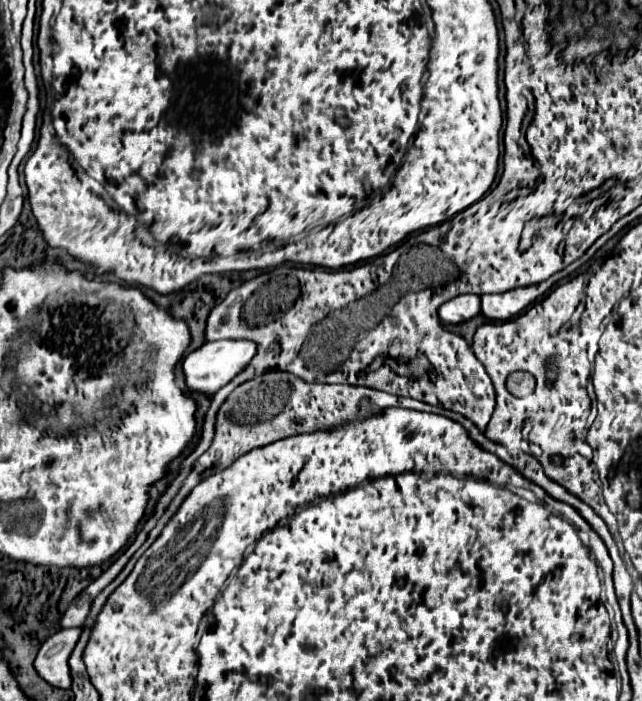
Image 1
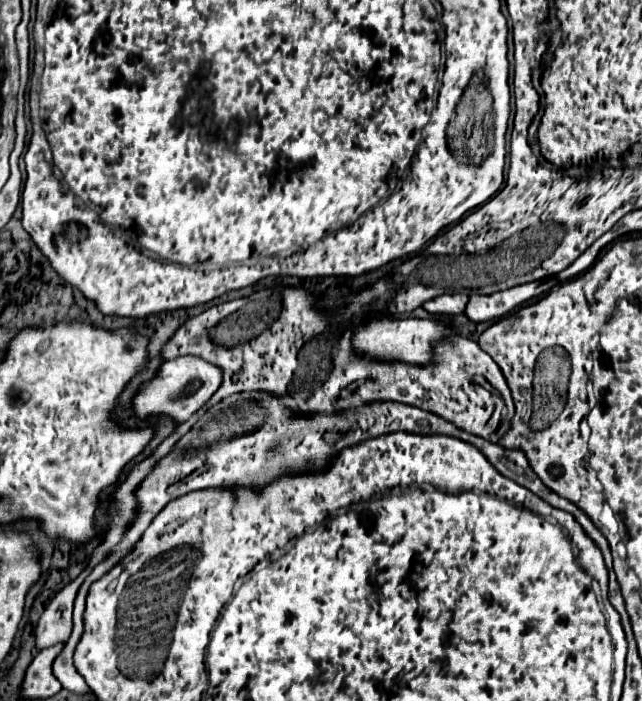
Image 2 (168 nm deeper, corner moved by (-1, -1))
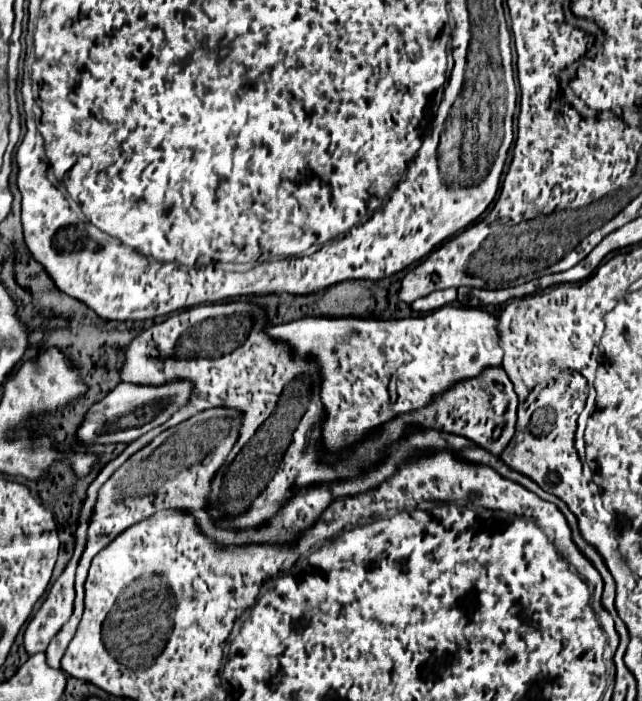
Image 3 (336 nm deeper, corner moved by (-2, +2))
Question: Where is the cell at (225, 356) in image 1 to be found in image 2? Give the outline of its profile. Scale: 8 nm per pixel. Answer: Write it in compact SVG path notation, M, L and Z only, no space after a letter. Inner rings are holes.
M176 358L174 362L164 362L158 368L156 376L140 386L132 398L132 412L140 420L166 416L180 424L186 422L196 410L200 410L220 384L222 372L216 366L210 366L210 362L202 362L200 358Z

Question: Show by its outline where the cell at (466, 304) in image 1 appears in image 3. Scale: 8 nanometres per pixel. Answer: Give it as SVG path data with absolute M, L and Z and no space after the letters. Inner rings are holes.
M443 289L443 291L435 291L427 297L421 297L417 299L411 307L413 311L419 311L419 313L429 313L429 311L435 311L443 305L449 305L449 303L455 303L457 301L457 289Z

